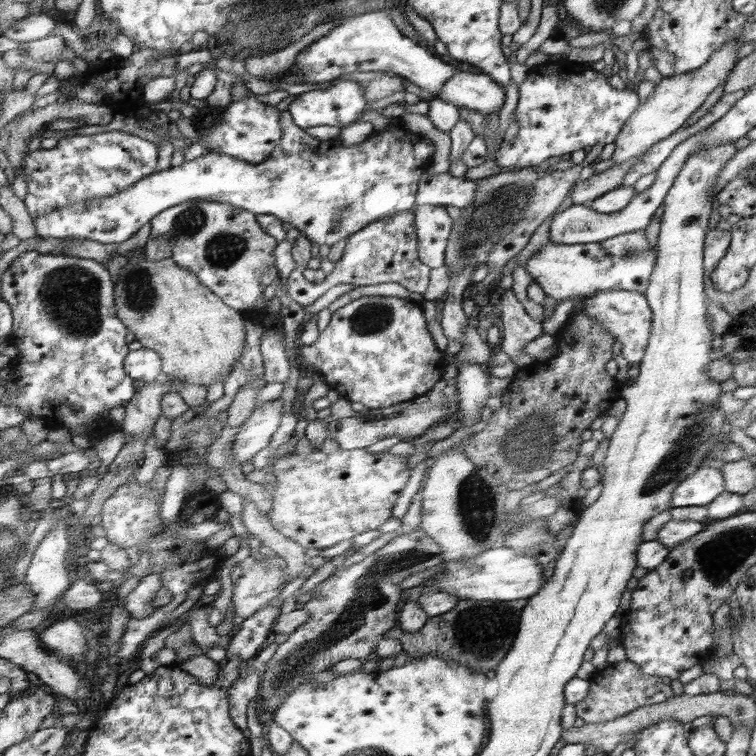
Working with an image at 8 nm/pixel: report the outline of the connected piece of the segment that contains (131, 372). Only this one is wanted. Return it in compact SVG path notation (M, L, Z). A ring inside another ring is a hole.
M141 347L127 354L126 372L135 381L150 383L163 372L162 359L153 350Z

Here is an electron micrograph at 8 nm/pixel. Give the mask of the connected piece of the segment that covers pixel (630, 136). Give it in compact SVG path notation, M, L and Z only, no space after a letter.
M728 42L698 70L680 76L664 77L659 84L656 84L655 92L646 98L644 104L636 108L634 115L619 133L615 140L616 150L611 162L614 165L628 163L631 159L644 155L654 144L681 129L686 120L704 104L708 95L731 74L741 46L740 42Z

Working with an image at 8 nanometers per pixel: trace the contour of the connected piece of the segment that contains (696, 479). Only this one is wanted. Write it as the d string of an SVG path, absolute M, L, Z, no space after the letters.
M700 466L676 487L673 506L707 506L724 492L724 477L720 468Z

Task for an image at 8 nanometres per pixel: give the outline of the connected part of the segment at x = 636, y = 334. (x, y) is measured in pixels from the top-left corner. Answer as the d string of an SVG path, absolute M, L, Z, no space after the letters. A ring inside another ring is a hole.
M618 289L600 291L588 296L579 306L573 308L569 315L570 319L574 317L574 313L586 313L589 317L594 317L596 321L600 322L600 325L604 325L605 332L611 333L612 336L616 337L616 340L622 342L622 356L631 366L637 366L643 359L650 342L654 318L654 313L644 293ZM580 306L582 308L577 309Z

